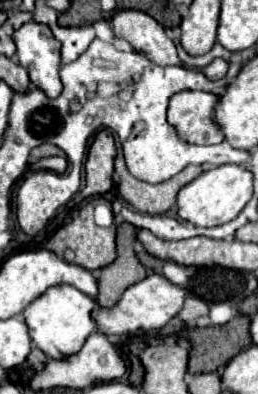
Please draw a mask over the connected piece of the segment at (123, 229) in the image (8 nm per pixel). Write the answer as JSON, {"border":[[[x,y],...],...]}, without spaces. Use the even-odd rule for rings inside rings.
{"border":[[[127,222],[117,226],[117,258],[113,264],[105,266],[99,276],[97,302],[101,308],[113,308],[129,286],[147,278],[147,270],[133,250],[135,240],[137,228]]]}

